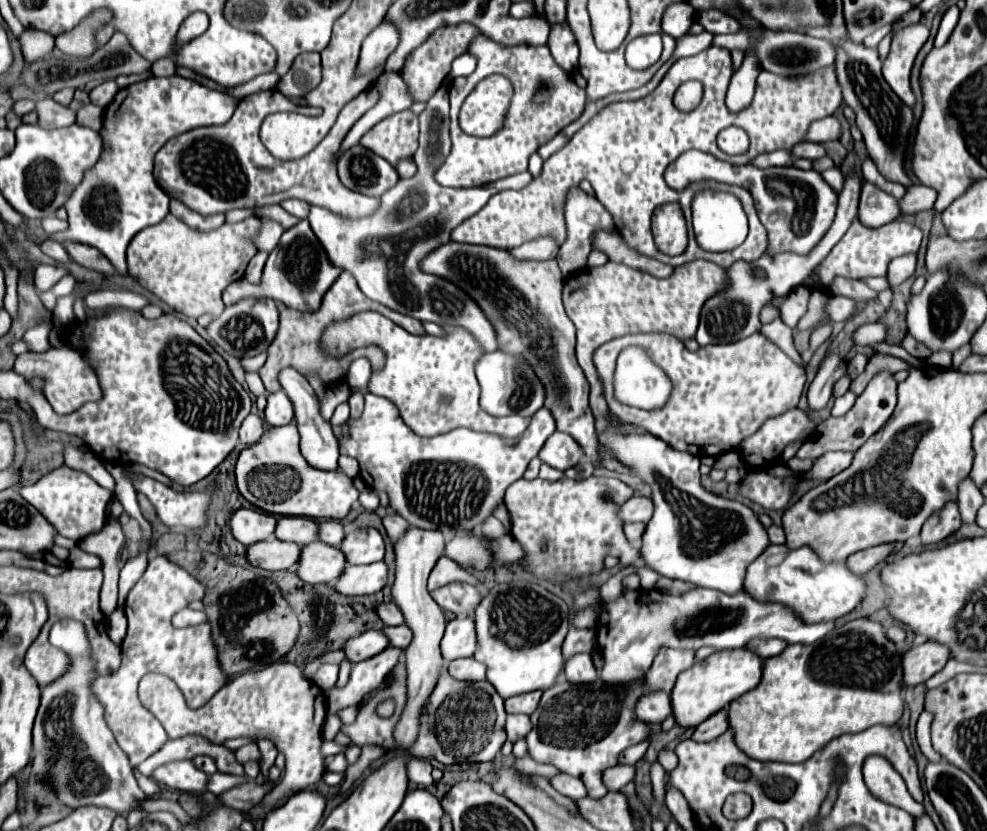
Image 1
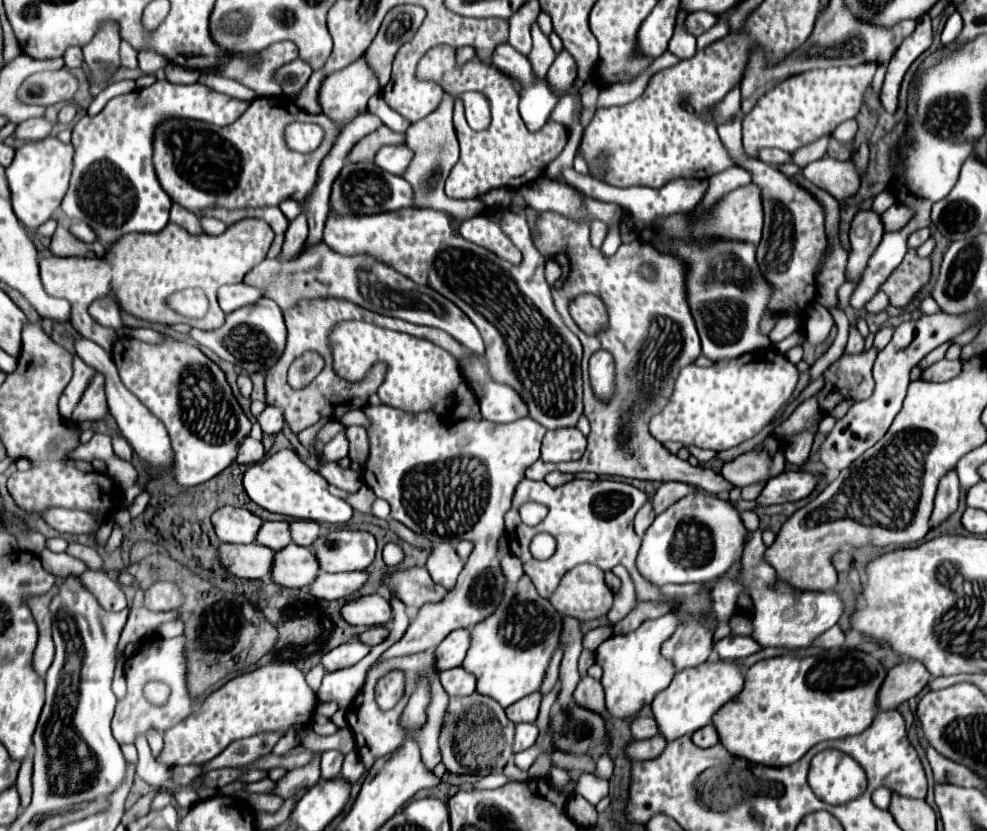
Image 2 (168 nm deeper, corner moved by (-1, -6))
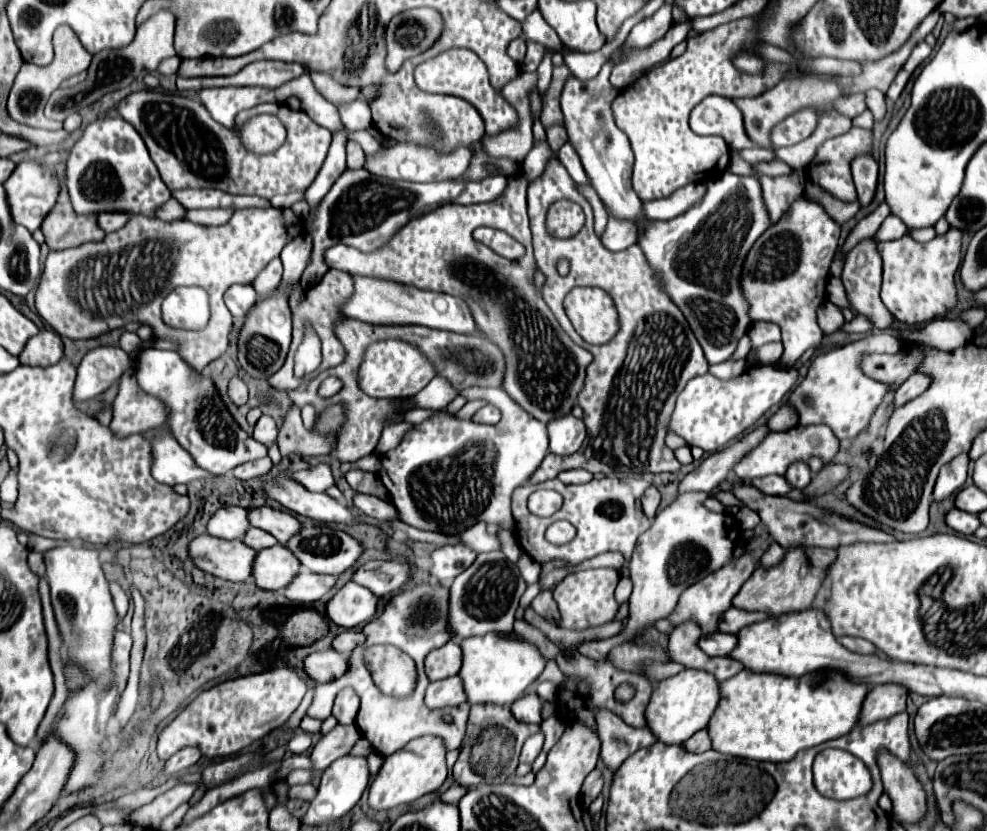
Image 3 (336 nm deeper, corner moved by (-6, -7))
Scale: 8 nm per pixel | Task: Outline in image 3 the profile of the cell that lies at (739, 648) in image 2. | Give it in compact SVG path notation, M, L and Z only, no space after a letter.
M703 634L699 638L699 648L707 652L709 656L729 656L729 652L735 648L737 638L733 634Z

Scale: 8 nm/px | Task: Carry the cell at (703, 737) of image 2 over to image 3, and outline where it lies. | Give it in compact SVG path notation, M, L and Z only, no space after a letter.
M707 730L695 732L687 742L683 742L683 748L685 748L687 752L695 752L695 754L705 752L705 750L711 750L711 738L709 738Z

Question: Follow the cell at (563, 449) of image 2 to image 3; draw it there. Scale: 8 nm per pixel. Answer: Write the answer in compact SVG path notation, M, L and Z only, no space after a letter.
M565 414L555 422L547 422L549 450L553 454L573 454L585 440L585 424L581 418Z

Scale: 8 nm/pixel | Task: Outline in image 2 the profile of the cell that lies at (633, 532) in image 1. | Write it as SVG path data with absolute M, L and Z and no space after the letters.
M646 503L638 513L636 513L636 519L634 519L634 531L638 533L638 537L642 537L644 535L644 531L652 525L652 521L654 521L654 511L652 511L652 507L650 507L650 503Z

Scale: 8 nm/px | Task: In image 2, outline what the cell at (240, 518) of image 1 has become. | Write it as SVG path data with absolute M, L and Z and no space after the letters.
M222 507L212 515L212 525L218 539L224 543L254 543L262 519L246 509Z

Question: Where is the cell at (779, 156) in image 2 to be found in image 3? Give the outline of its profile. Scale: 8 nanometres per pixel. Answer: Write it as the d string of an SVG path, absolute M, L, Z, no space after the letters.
M707 96L691 112L691 128L697 134L723 136L731 150L753 148L755 144L747 138L743 128L743 116L739 108L723 96Z

